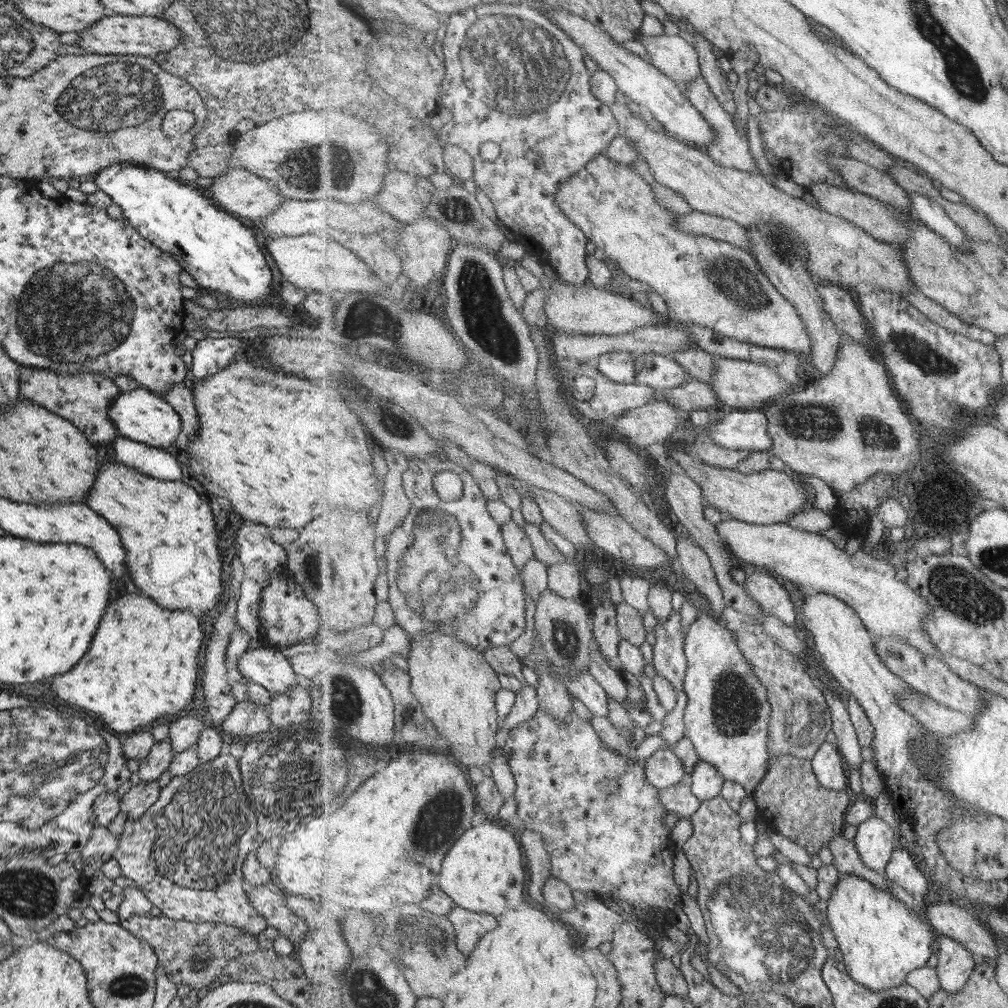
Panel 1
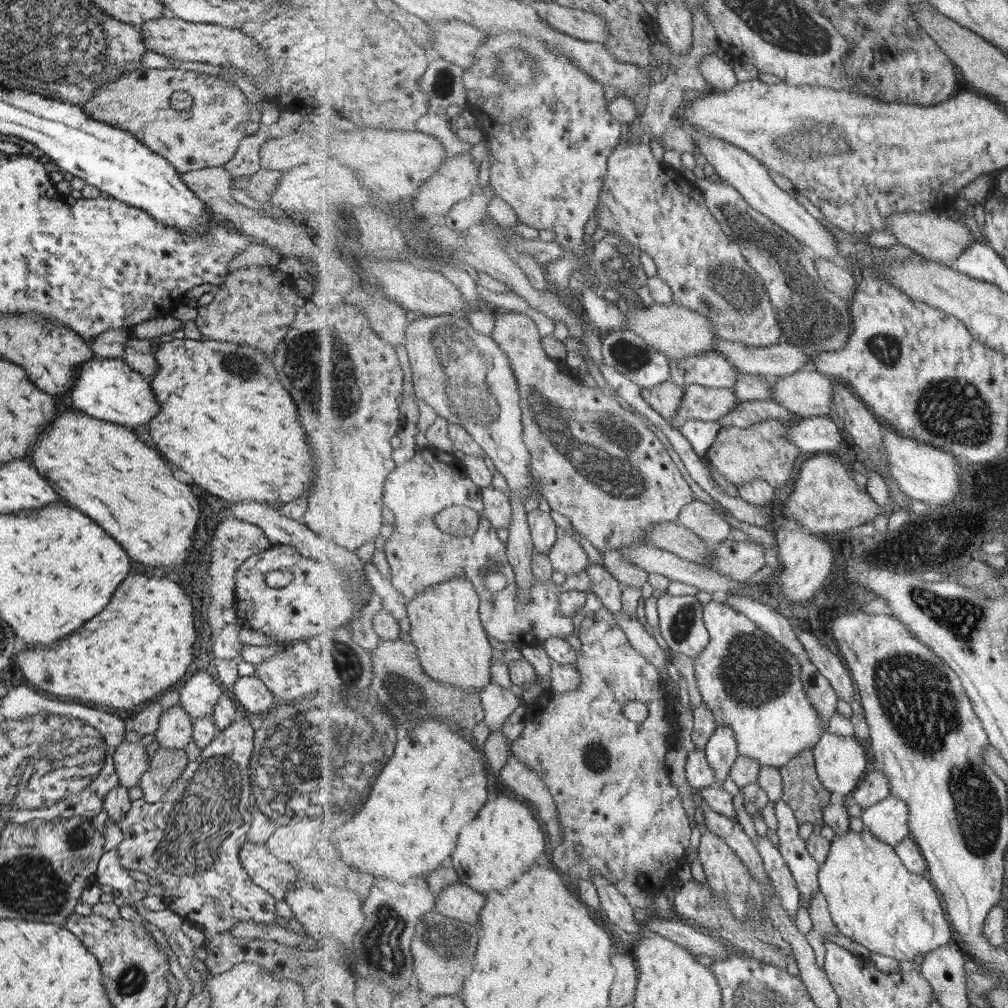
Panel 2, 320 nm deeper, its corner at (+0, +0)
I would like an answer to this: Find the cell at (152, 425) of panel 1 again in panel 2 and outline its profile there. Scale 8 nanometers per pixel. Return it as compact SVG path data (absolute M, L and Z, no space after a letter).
M93 354L74 370L70 384L70 406L87 416L133 428L145 425L157 414L157 402L148 382L140 373L131 370L119 357L105 358Z

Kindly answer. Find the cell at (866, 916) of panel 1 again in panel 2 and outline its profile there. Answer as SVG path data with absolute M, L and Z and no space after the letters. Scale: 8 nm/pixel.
M863 828L860 832L854 832L850 830L843 836L836 836L831 841L831 848L827 857L827 860L821 865L820 873L818 874L820 882L820 890L825 893L825 898L828 900L828 906L830 907L831 915L835 926L839 928L840 933L849 936L853 942L865 946L871 953L877 953L886 957L892 957L898 962L913 961L917 956L921 955L925 957L927 954L932 953L935 950L939 950L953 938L953 932L951 932L951 924L945 920L945 910L941 906L941 900L939 900L939 894L937 890L933 888L934 884L931 884L927 880L927 876L919 876L919 874L910 871L900 857L900 854L896 851L896 847L891 846L889 843L883 842L876 834L873 834L869 829Z

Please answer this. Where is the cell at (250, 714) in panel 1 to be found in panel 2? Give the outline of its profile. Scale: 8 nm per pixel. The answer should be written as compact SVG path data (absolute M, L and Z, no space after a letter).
M238 676L230 688L233 698L242 706L244 715L265 715L276 704L257 676Z

